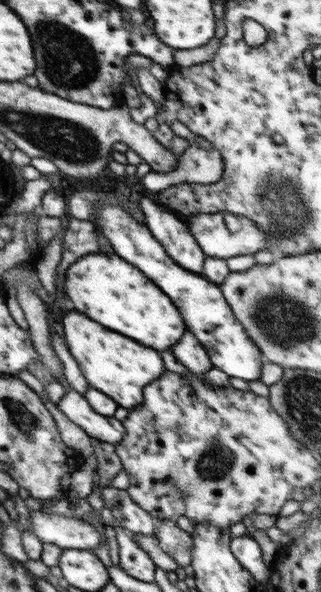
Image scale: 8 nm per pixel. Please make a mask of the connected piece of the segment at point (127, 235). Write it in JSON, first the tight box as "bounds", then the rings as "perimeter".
{"bounds":[98,203,264,381],"perimeter":[[[98,203],[99,231],[113,244],[115,251],[135,263],[147,277],[155,279],[167,295],[171,295],[175,305],[186,320],[186,326],[193,335],[207,348],[215,368],[239,379],[257,381],[262,378],[264,355],[262,349],[248,334],[246,327],[235,315],[234,309],[223,293],[221,285],[213,283],[205,275],[189,271],[178,264],[168,253],[166,247],[152,234],[147,225],[141,225],[122,205]]]}

